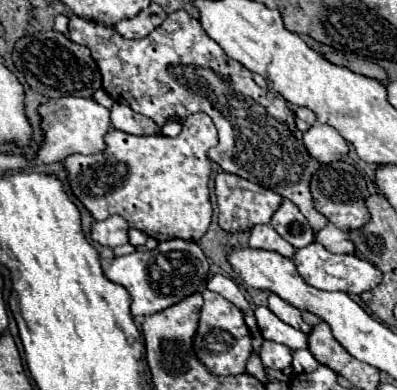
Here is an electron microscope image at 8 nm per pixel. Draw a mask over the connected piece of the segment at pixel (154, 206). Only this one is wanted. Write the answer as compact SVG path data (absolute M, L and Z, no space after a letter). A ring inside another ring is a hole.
M192 113L182 131L176 137L166 135L130 135L118 129L108 131L106 149L96 155L70 155L64 165L68 169L72 193L86 205L96 221L110 215L122 215L134 229L150 237L186 239L198 241L210 227L212 203L208 181L212 175L212 161L208 159L208 149L216 147L218 133L212 119L206 113Z

